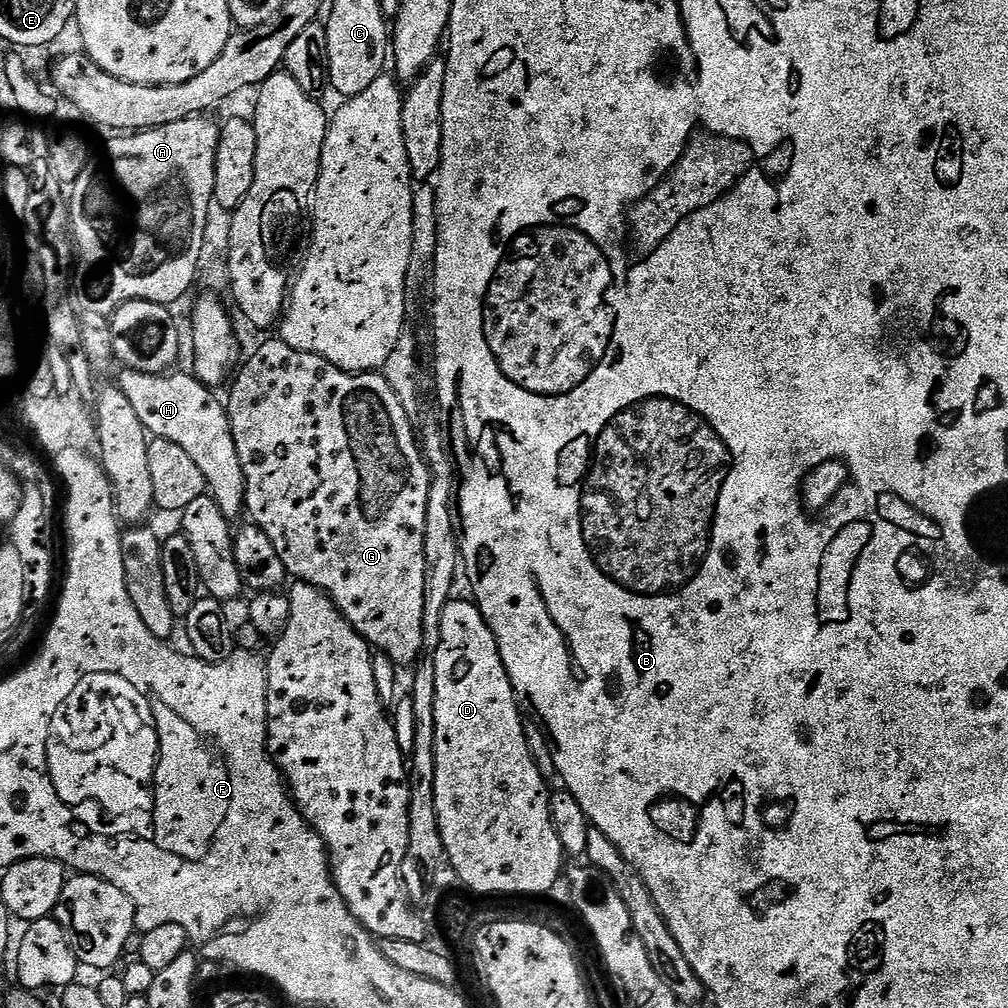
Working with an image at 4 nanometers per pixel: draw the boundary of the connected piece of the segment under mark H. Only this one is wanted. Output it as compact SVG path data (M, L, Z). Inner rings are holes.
M131 370L121 371L120 380L118 380L118 386L122 390L122 394L126 394L126 398L130 401L130 406L134 406L134 410L138 414L138 419L142 421L142 426L147 428L149 433L157 440L165 440L166 442L174 442L177 446L182 446L182 450L186 450L186 454L190 454L190 459L198 465L198 470L202 470L202 478L204 479L207 491L216 500L217 506L222 510L222 514L229 522L236 522L239 518L240 512L242 516L242 509L245 507L244 503L244 471L242 470L242 462L238 458L238 446L234 442L234 434L232 433L232 427L230 426L230 418L228 417L228 410L223 399L220 400L215 396L213 389L209 385L203 384L201 380L194 374L188 376L181 370L172 370L167 374L161 374L155 376L154 374L142 374L141 372L133 372Z

